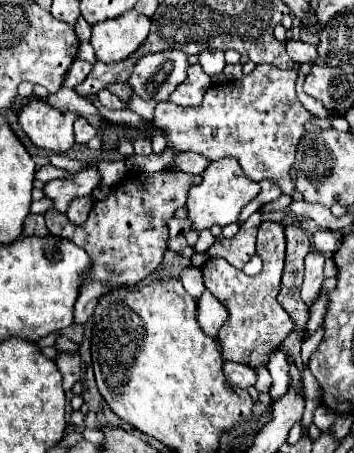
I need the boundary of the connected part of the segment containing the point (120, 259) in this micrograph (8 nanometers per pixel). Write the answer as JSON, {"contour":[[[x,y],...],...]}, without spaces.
{"contour":[[[183,171],[141,173],[135,179],[127,179],[125,187],[115,185],[107,199],[97,200],[87,221],[77,227],[65,214],[60,214],[53,208],[44,214],[50,233],[59,237],[63,235],[71,243],[77,243],[87,251],[91,259],[89,269],[81,275],[83,283],[73,311],[75,325],[85,325],[89,321],[97,299],[105,293],[105,287],[111,289],[117,285],[137,285],[159,267],[169,239],[165,223],[173,217],[175,209],[185,205],[187,191],[197,183],[201,183],[201,175],[189,175]]]}

